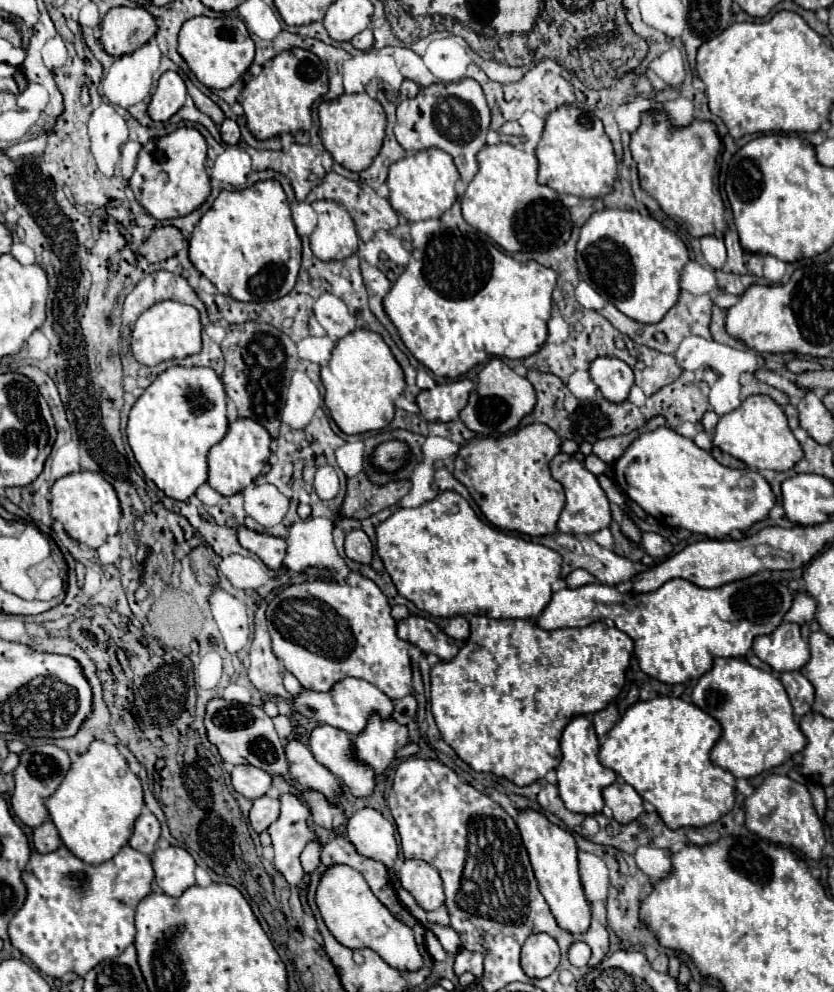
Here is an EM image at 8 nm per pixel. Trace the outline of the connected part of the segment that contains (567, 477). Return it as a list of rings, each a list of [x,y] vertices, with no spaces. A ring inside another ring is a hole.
[[[559,452],[551,460],[551,474],[565,490],[565,506],[557,520],[557,530],[565,534],[595,534],[611,524],[611,508],[605,492],[601,490],[597,478],[575,458],[569,454]]]

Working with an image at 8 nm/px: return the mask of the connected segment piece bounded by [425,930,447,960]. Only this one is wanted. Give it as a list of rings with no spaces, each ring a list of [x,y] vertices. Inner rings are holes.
[[[427,930],[427,938],[425,938],[425,944],[427,944],[427,950],[429,954],[435,958],[435,960],[443,960],[447,954],[441,950],[441,944],[435,940],[435,936]]]

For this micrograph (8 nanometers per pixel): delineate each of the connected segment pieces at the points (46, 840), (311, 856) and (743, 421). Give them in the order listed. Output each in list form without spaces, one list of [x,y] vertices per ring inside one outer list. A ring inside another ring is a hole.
[[[51,820],[43,822],[39,828],[33,832],[33,846],[37,852],[53,852],[61,846],[59,832]]]
[[[307,844],[307,848],[303,850],[303,856],[301,856],[301,864],[305,868],[307,874],[311,874],[317,866],[319,866],[319,854],[321,854],[321,844]]]
[[[749,396],[737,410],[721,416],[713,434],[713,444],[721,452],[739,458],[753,470],[769,468],[785,472],[803,458],[803,450],[789,430],[783,408],[775,404],[769,396]]]

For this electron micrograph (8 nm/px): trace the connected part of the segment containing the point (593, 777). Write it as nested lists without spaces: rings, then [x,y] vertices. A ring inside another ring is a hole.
[[[575,716],[567,728],[563,730],[563,738],[561,738],[561,764],[557,768],[557,788],[559,788],[559,796],[565,802],[565,806],[571,812],[577,814],[599,814],[603,804],[603,788],[607,788],[609,784],[613,784],[617,780],[617,774],[613,770],[607,770],[605,766],[599,764],[599,742],[597,742],[597,734],[593,730],[593,724],[587,716]]]

